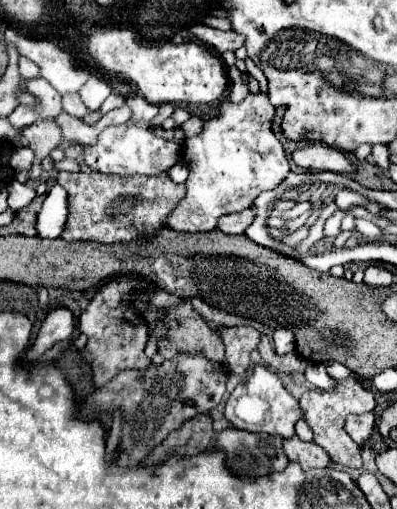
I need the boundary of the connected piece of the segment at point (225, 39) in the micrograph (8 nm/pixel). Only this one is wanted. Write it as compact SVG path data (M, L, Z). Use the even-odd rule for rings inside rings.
M194 25L192 33L202 43L214 47L220 55L226 51L236 51L244 45L244 37L240 33L234 33L234 31L220 31L220 29L212 29L208 25Z

